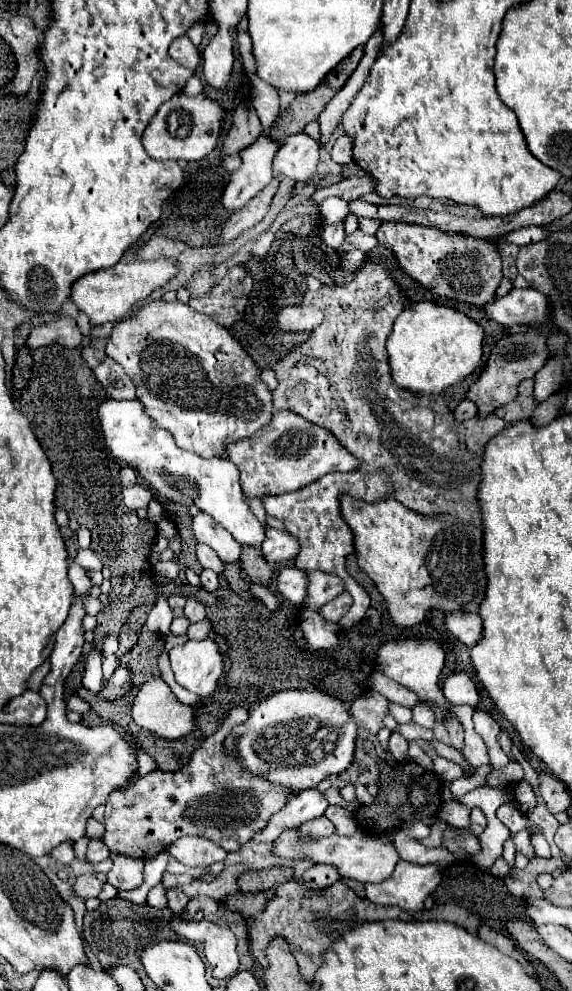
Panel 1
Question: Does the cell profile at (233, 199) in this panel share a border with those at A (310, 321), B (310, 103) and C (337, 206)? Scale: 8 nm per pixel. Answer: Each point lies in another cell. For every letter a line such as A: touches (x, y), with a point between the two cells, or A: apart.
A: apart
B: touches (273, 138)
C: apart

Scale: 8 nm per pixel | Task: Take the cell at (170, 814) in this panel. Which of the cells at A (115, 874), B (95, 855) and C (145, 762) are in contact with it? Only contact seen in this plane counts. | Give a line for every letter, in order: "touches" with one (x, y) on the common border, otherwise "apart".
A: touches (128, 856)
B: touches (107, 847)
C: touches (148, 773)

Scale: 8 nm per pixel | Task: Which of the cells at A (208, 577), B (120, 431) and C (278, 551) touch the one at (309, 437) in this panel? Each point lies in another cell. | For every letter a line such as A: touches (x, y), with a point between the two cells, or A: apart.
A: apart
B: touches (239, 476)
C: apart

